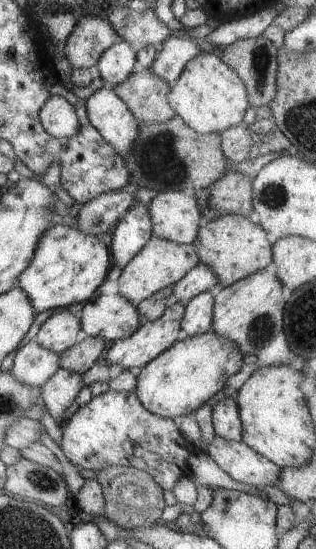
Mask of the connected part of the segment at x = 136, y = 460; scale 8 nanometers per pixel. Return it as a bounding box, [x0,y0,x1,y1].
[61,389,190,491]

